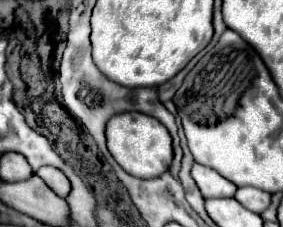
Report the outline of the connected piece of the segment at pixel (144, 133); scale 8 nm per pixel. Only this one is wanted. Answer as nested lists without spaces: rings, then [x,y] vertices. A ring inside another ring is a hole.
[[[116,114],[106,124],[108,150],[114,160],[136,178],[158,178],[172,162],[172,138],[168,130],[152,116],[146,114]]]

